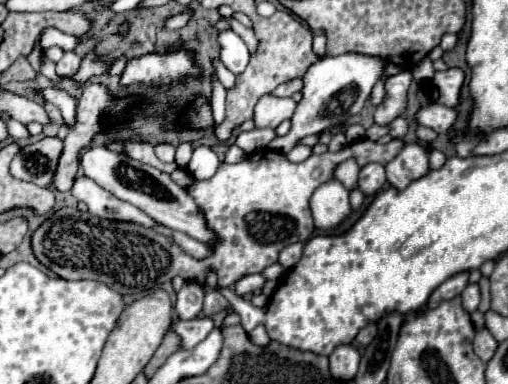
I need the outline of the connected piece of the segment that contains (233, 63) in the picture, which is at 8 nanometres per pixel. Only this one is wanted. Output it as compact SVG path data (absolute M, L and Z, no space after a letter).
M229 29L229 31L219 33L219 45L221 45L221 61L223 61L223 65L229 71L233 71L235 75L245 71L251 55L249 55L247 45L243 43L243 39L235 31Z

